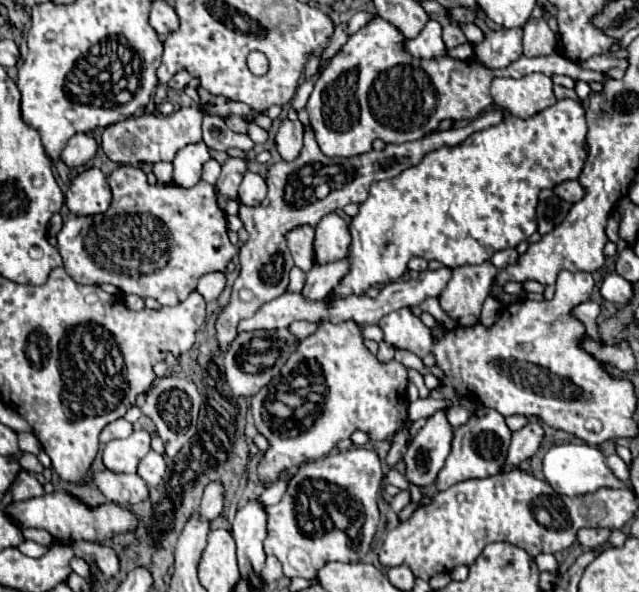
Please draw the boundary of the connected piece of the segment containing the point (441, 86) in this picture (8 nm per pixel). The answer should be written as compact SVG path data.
M375 16L357 34L349 36L347 44L319 76L305 110L325 156L349 158L369 152L373 140L377 138L387 144L419 140L421 136L437 130L439 122L445 118L473 120L493 104L489 86L497 76L523 78L533 72L543 72L547 76L565 74L573 80L603 82L601 72L585 70L581 64L575 64L557 52L537 58L521 56L507 68L493 70L479 62L473 64L471 60L457 60L449 56L419 60L409 56L401 42L401 32L393 24Z

